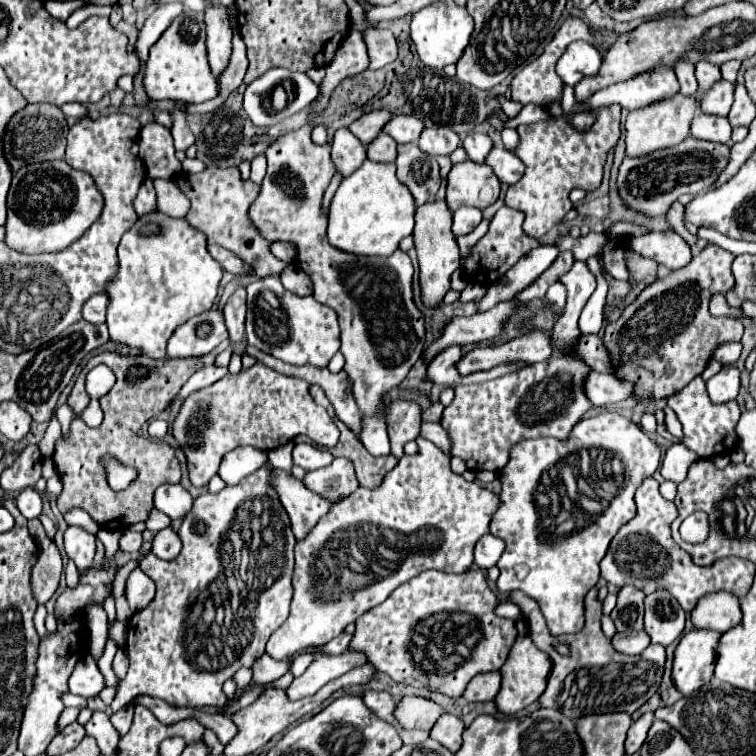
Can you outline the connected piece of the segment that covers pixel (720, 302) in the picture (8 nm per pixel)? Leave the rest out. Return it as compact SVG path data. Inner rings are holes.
M715 293L715 295L711 297L709 309L711 309L711 315L717 315L717 317L739 317L739 315L741 315L741 309L731 309L731 307L727 305L723 293Z

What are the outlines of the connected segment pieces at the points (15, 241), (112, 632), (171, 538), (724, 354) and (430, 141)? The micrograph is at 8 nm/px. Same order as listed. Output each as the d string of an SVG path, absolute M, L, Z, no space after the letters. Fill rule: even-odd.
M63 159L25 165L11 181L5 243L19 253L57 253L83 237L101 215L103 203L105 199L89 173L73 169Z
M113 621L109 623L109 639L113 639L117 643L117 647L125 647L125 637L127 637L127 625L121 621Z
M167 527L167 529L163 529L163 531L159 531L159 533L155 535L151 551L153 551L157 557L161 557L161 559L171 561L171 559L175 559L175 557L179 555L179 551L181 551L181 539L179 539L179 535L177 535L171 527Z
M725 343L725 345L721 345L721 347L713 353L713 357L715 357L721 365L735 363L735 361L739 359L739 355L741 355L741 343Z
M449 127L423 129L423 133L419 137L419 149L433 155L433 157L451 155L457 145L459 145L459 137Z

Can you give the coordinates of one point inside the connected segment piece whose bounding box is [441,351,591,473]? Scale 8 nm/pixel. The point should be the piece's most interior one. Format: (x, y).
(484, 421)

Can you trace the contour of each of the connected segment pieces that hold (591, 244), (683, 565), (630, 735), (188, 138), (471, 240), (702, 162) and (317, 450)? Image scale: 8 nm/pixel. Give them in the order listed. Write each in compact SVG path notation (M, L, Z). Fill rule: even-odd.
M591 231L587 237L577 237L577 239L573 239L571 235L563 235L563 237L559 237L559 241L555 245L561 251L565 251L565 249L575 251L575 259L585 261L591 255L597 255L599 249L605 247L605 243L607 243L607 237L603 233L593 233Z
M645 479L635 493L637 515L621 527L621 531L613 537L607 555L601 561L601 577L607 579L611 585L623 587L633 585L641 589L645 595L665 589L669 591L685 609L691 613L697 601L707 593L735 593L739 599L751 589L755 565L753 561L745 561L743 557L723 557L713 565L701 567L693 565L689 553L679 549L671 537L669 525L677 517L677 507L673 501L665 501L659 493L659 483L655 479Z
M645 713L645 715L641 715L641 717L629 727L629 731L627 731L627 741L625 741L625 751L627 751L627 755L633 755L633 753L637 753L637 751L641 749L645 737L647 737L647 731L649 731L649 727L651 727L651 723L653 723L653 713Z
M177 101L177 109L171 113L173 115L173 129L171 129L171 133L173 133L173 139L175 139L175 149L187 151L195 143L195 139L193 139L193 133L189 131L189 127L185 123L185 113L181 109L183 105L185 103Z
M483 219L483 221L481 221L469 235L465 235L465 237L459 239L459 247L461 247L461 255L463 255L463 257L465 257L467 249L473 247L473 245L487 233L487 227L489 227L489 219Z
M687 137L677 147L661 149L645 157L629 159L625 157L619 167L617 177L617 191L623 203L647 217L659 217L665 215L669 205L683 193L697 195L701 191L707 191L715 185L717 177L723 173L723 169L729 163L729 147L723 143L709 143L699 141L693 137Z
M297 443L293 449L293 463L305 471L315 471L329 465L335 457L325 449L311 443Z

